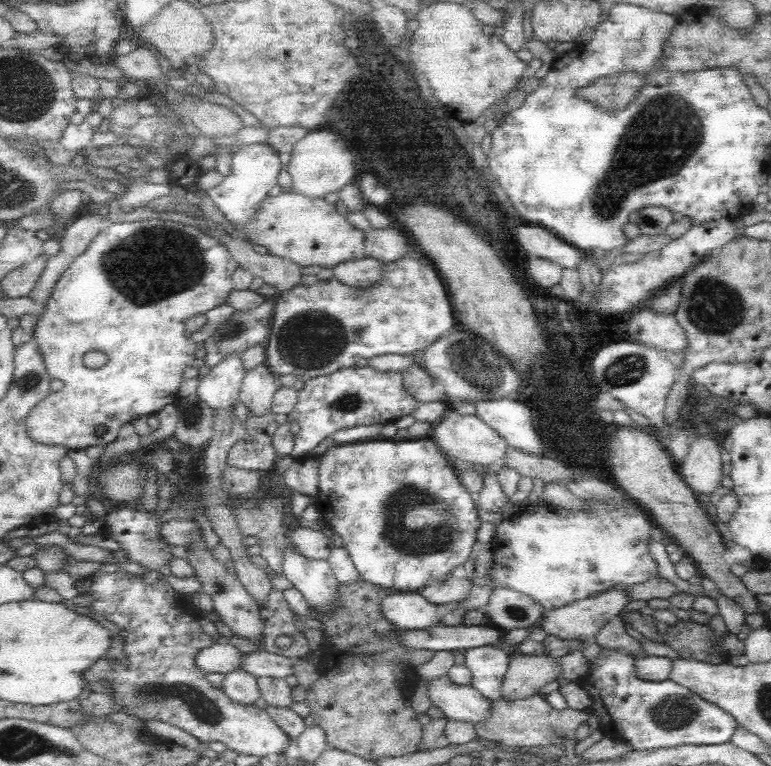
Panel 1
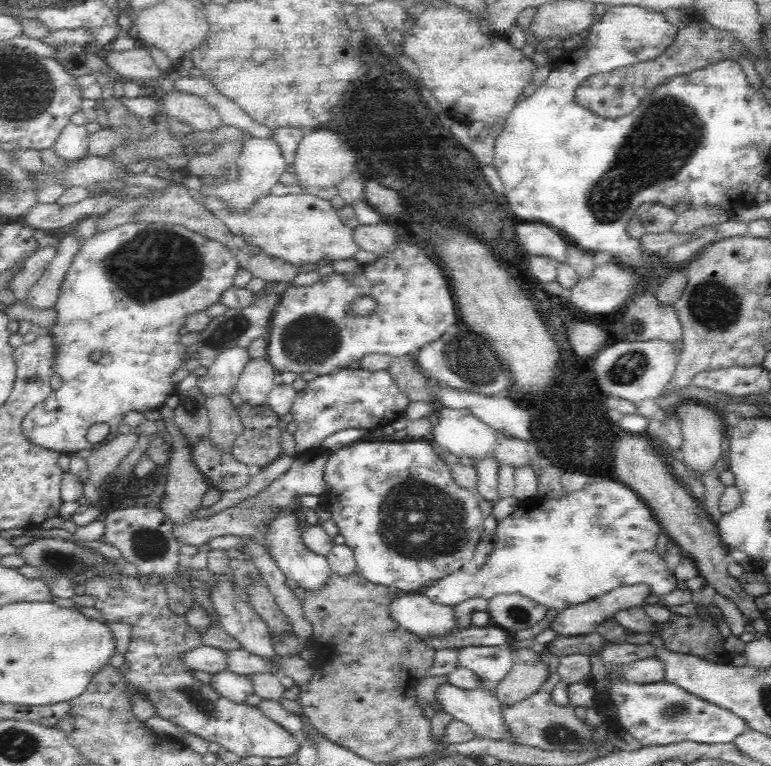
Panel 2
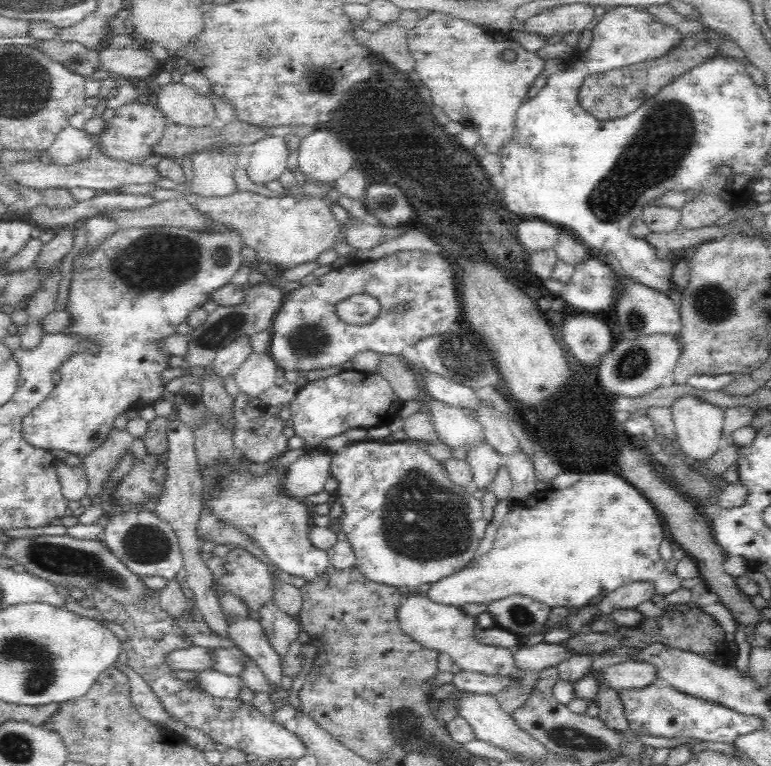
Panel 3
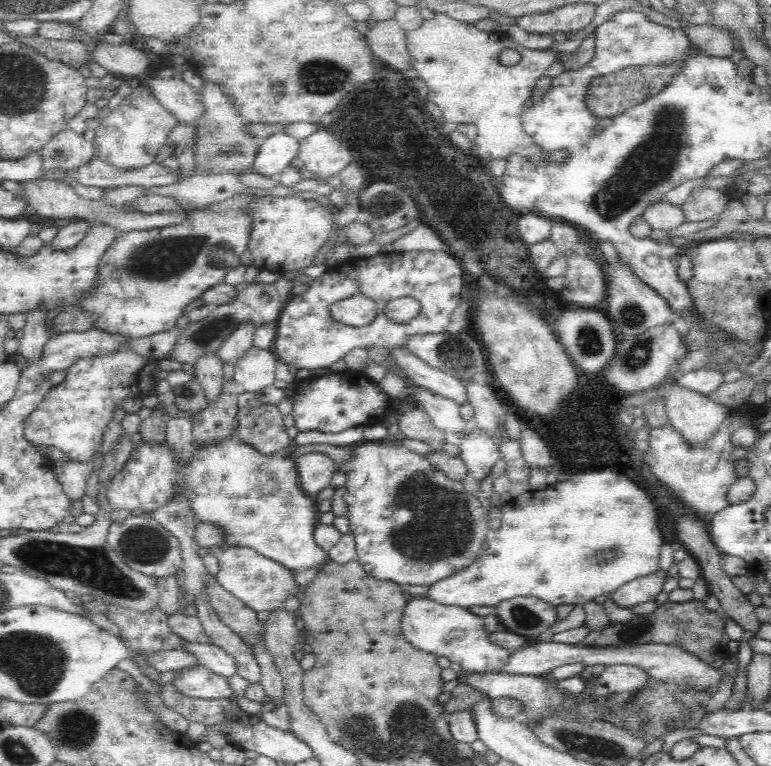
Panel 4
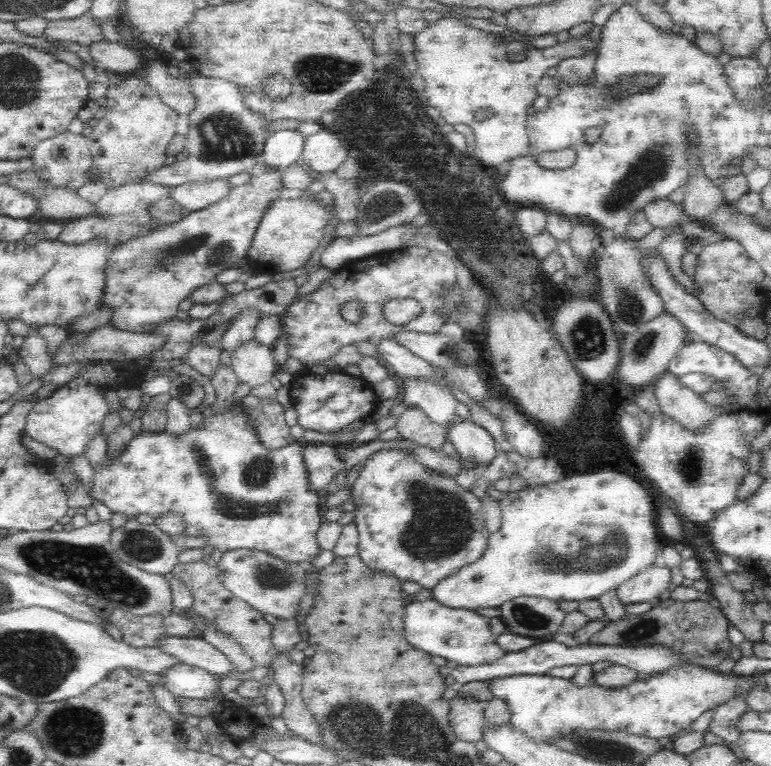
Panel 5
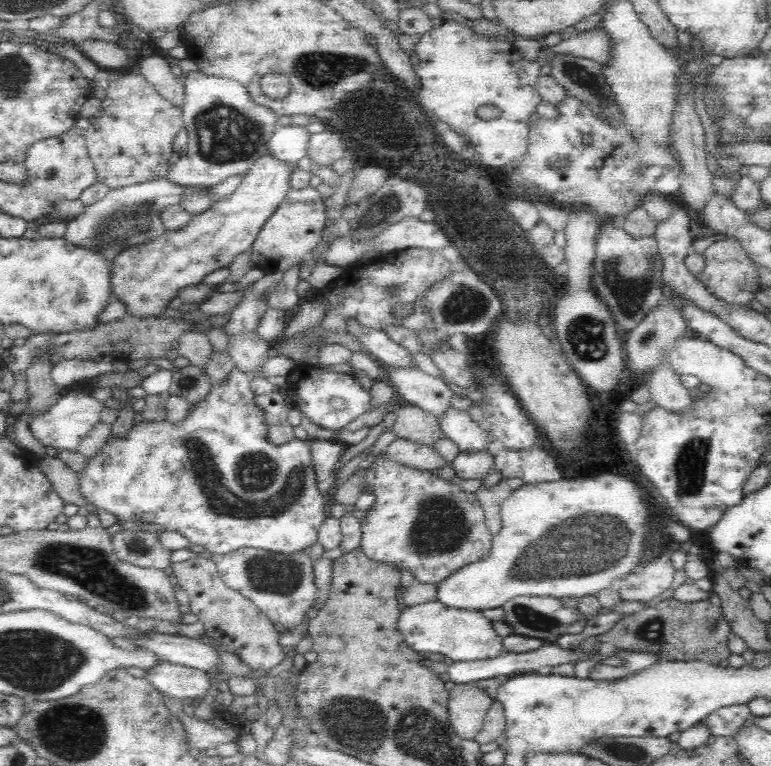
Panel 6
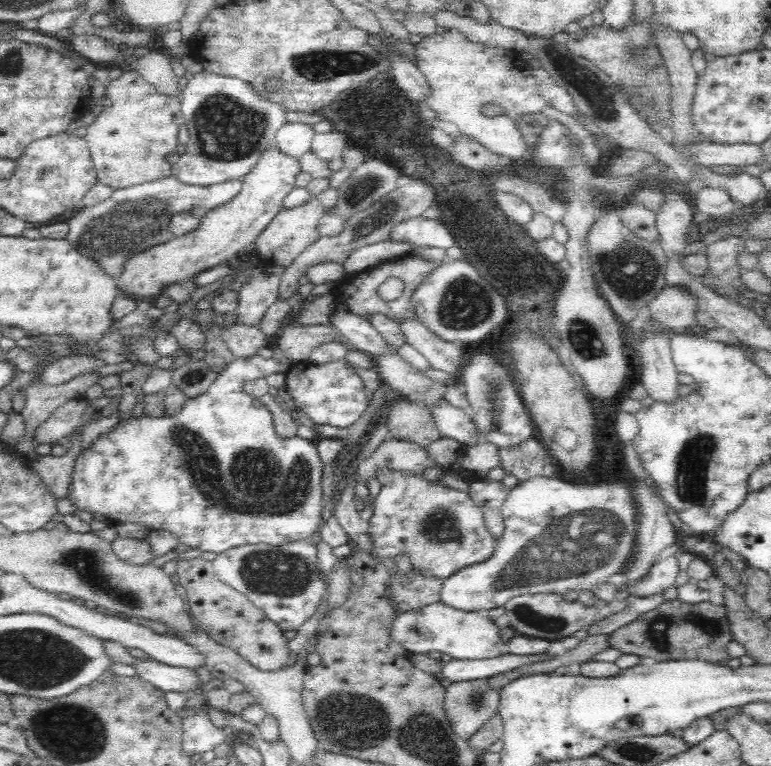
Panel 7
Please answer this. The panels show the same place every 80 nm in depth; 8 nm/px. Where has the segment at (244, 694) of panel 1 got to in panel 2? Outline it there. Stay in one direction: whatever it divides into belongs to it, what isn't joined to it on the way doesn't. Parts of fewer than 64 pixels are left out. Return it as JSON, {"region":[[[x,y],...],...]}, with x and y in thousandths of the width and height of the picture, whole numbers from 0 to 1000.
{"region":[[[293,875],[272,880],[268,893],[270,901],[280,902],[283,909],[297,911],[307,919],[316,919],[316,914],[327,906],[327,892],[322,881],[301,880]]]}

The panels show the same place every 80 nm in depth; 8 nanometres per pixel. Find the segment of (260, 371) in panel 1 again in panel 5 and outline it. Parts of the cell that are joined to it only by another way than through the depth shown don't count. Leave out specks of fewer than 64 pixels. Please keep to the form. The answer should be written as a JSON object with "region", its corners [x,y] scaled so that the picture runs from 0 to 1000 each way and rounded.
{"region":[[[328,441],[301,458],[301,482],[307,496],[326,508],[350,497],[357,486],[354,454],[340,450]]]}

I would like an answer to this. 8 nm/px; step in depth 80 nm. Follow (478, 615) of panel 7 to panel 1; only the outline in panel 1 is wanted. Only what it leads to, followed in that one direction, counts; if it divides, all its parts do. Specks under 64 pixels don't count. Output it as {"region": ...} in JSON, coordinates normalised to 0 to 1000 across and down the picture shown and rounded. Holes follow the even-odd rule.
{"region":[[[508,770],[508,775],[495,785],[494,794],[501,808],[524,822],[550,822],[581,815],[578,805],[568,804],[568,790],[540,773]],[[638,842],[603,847],[595,863],[612,879],[611,897],[625,909],[649,913],[649,896],[660,871],[664,849],[651,849]]]}

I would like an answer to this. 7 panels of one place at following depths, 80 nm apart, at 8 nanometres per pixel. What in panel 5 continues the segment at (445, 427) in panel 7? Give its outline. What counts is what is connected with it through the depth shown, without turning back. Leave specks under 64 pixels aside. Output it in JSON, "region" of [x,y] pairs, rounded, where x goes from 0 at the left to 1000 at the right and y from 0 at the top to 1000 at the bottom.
{"region":[[[590,540],[588,551],[578,559],[578,572],[591,584],[595,597],[619,606],[638,603],[641,578],[636,565],[625,556]]]}

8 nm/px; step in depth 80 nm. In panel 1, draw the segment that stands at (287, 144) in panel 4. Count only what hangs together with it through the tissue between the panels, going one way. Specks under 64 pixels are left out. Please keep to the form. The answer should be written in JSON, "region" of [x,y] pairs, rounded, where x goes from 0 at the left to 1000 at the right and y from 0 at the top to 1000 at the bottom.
{"region":[[[329,185],[315,191],[301,205],[300,227],[281,243],[267,248],[270,256],[283,269],[296,290],[319,290],[332,279],[335,265],[348,256],[348,251],[359,243],[362,227],[368,214],[355,189],[348,185]]]}

